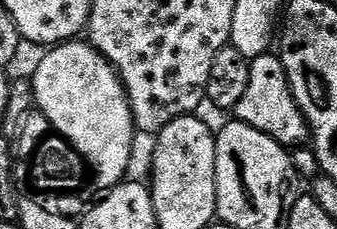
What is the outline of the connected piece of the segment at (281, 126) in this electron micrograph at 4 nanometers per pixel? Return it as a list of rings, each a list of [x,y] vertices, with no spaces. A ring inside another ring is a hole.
[[[276,53],[260,54],[249,63],[249,83],[247,92],[243,92],[243,100],[239,100],[235,111],[236,121],[245,122],[251,128],[271,136],[279,145],[294,148],[300,142],[308,143],[311,138],[311,127],[297,97],[293,94],[293,85],[289,82],[289,74]]]

